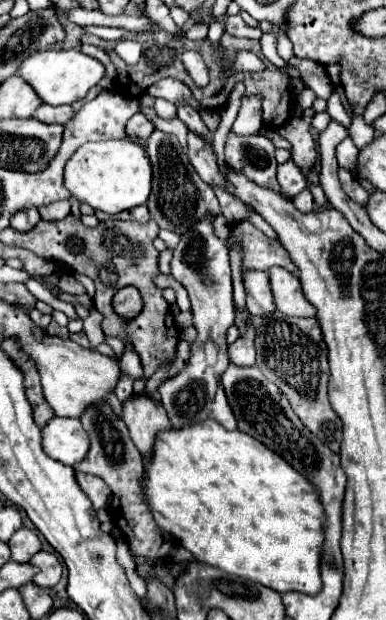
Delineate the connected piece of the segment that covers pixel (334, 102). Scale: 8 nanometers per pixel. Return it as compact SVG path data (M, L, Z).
M333 89L331 97L327 99L327 113L329 113L329 115L335 119L335 121L343 123L343 125L349 129L349 125L351 125L351 119L349 119L349 115L347 115L347 111L345 111L345 107L343 107L341 99L339 99L339 93L337 93L337 89Z

